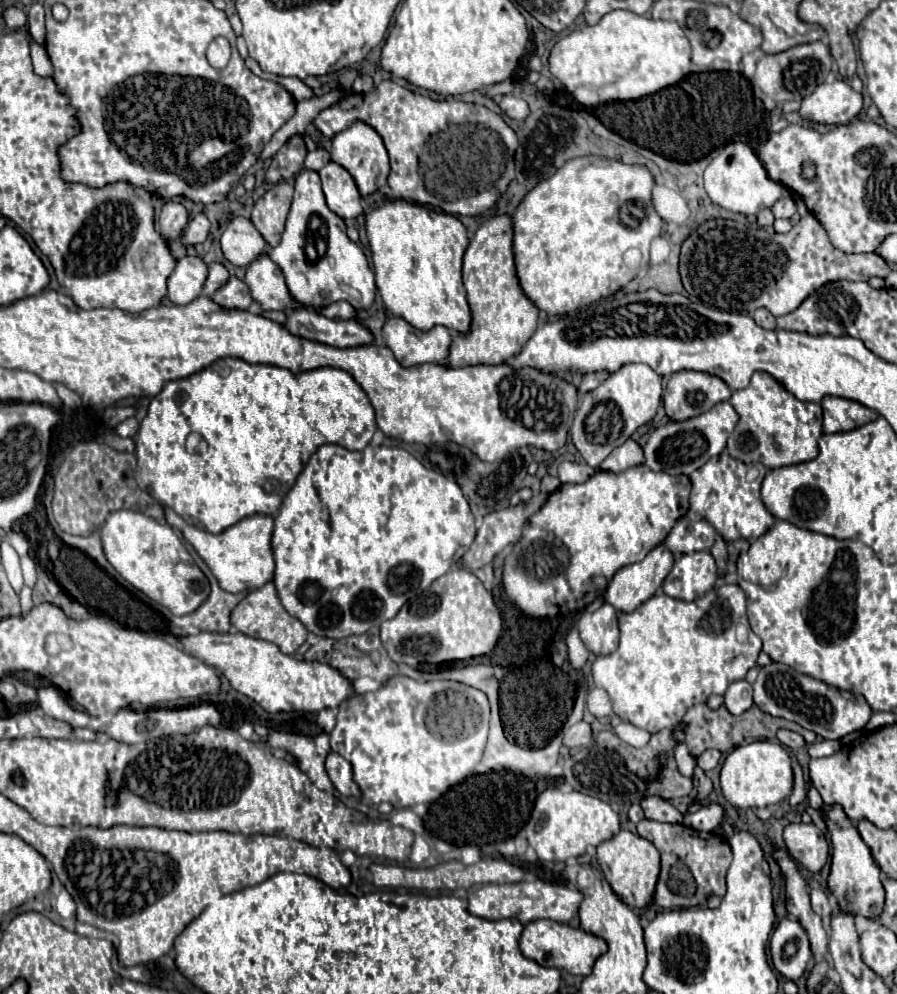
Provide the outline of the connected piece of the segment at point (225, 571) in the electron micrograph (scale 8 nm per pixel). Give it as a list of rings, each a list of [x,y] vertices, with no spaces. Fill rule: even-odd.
[[[166,510],[166,522],[182,532],[182,536],[194,546],[194,550],[200,554],[200,558],[208,564],[212,574],[216,576],[218,584],[226,592],[244,592],[244,590],[254,590],[264,586],[266,582],[272,580],[272,570],[274,570],[274,558],[272,558],[272,516],[266,514],[254,514],[246,516],[234,526],[226,528],[220,534],[210,534],[206,530],[200,530],[192,524],[188,524],[184,518],[180,518],[174,510]]]

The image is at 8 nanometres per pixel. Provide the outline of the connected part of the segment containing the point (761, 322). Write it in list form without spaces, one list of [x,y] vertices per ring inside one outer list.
[[[758,308],[754,312],[754,322],[766,330],[774,330],[776,328],[776,318],[766,310],[766,308]]]

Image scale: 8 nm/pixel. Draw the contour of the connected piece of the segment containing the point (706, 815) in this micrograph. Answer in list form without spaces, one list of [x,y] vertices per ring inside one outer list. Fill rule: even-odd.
[[[706,804],[702,806],[702,810],[684,816],[686,826],[692,826],[694,830],[702,832],[712,832],[720,822],[722,822],[722,808],[718,804]]]

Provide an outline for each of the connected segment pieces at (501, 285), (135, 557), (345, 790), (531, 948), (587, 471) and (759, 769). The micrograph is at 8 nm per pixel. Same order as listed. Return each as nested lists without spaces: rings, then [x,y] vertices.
[[[494,216],[476,230],[464,254],[462,282],[472,312],[472,324],[468,334],[456,332],[452,336],[446,366],[464,368],[476,364],[502,364],[518,356],[536,330],[538,308],[524,296],[514,272],[510,216]]]
[[[132,510],[112,512],[102,526],[102,544],[108,562],[126,582],[144,592],[154,602],[166,606],[176,616],[194,612],[210,594],[208,578],[194,564],[182,540],[166,522]]]
[[[330,752],[326,756],[326,772],[332,780],[332,784],[336,786],[336,790],[342,794],[342,796],[358,796],[360,792],[356,790],[356,784],[352,782],[352,766],[348,760],[340,758],[340,754],[336,752]]]
[[[534,920],[534,922],[526,924],[522,930],[520,950],[526,958],[532,958],[540,966],[566,970],[566,972],[578,974],[578,976],[588,976],[592,972],[596,958],[602,956],[608,950],[608,946],[602,938],[588,934],[580,928],[572,928],[568,924],[560,924],[554,920]]]
[[[562,462],[558,466],[558,478],[564,484],[574,484],[574,482],[586,482],[594,470],[588,464],[576,464],[576,462]]]
[[[758,740],[734,748],[720,770],[720,786],[724,798],[736,808],[764,808],[786,800],[792,792],[792,766],[788,752],[778,742]]]

